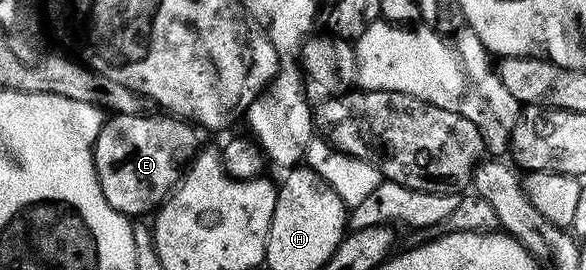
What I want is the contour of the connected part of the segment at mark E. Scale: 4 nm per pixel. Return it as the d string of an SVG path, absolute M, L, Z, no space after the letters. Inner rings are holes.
M154 113L107 117L94 140L92 163L98 191L111 208L127 216L149 215L173 189L199 149L199 131L191 123L177 116Z

